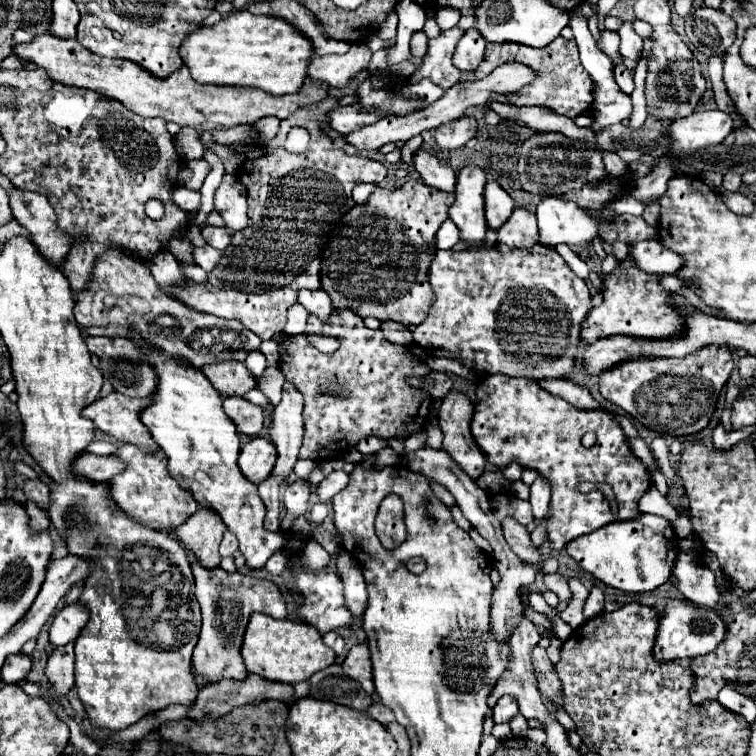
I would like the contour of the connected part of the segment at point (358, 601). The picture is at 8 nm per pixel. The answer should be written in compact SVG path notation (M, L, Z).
M339 553L337 573L341 573L341 579L345 585L345 599L347 599L349 611L355 617L361 617L365 613L367 585L365 585L365 579L361 575L361 569L355 565L355 561L349 553Z

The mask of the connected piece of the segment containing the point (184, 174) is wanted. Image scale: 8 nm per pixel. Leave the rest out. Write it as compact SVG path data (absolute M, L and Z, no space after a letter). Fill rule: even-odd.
M205 159L185 161L185 165L181 167L181 173L179 173L179 181L181 181L181 185L185 185L187 189L199 191L209 171L211 171L211 167L209 167L209 163L207 163Z

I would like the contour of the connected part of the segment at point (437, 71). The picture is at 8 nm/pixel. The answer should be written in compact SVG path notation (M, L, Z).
M455 25L449 31L441 31L439 37L429 39L429 49L423 57L423 65L415 75L409 77L409 83L417 83L423 77L427 77L433 83L439 83L441 87L453 87L459 81L459 69L453 67L451 57L457 41L463 35L465 31L459 25Z

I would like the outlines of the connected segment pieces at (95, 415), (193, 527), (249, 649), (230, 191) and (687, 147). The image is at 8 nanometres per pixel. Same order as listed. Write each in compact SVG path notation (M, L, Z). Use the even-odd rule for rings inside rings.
M113 391L105 399L97 399L87 405L81 415L91 419L97 429L117 441L133 443L141 451L157 453L159 447L153 443L149 429L141 423L141 419L137 419L137 411L141 411L141 407L149 407L149 399L131 399Z
M197 509L187 523L177 527L175 535L183 549L187 549L205 569L217 569L221 563L219 543L227 531L217 513L209 509Z
M263 613L251 615L241 655L249 673L289 685L307 681L313 673L335 663L335 651L321 641L321 635L315 627L309 627L305 623L295 623L289 619L273 619Z
M225 173L219 189L215 191L215 211L225 219L225 227L241 231L247 227L247 189L237 175Z
M701 111L689 117L677 119L671 123L671 145L677 155L687 155L697 149L723 143L723 139L733 131L733 121L727 113L715 111Z

